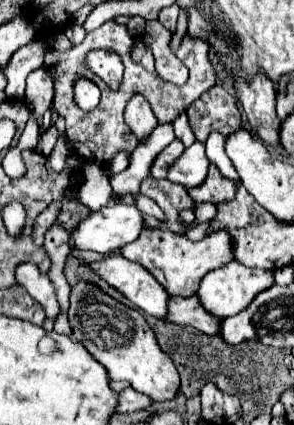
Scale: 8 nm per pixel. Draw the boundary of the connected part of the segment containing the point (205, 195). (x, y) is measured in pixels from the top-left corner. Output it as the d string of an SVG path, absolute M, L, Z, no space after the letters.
M210 164L210 172L208 178L202 186L198 188L190 188L190 196L196 202L212 202L212 204L222 204L228 202L230 198L234 198L234 190L238 188L238 182L222 176L218 172L218 168L214 164Z

